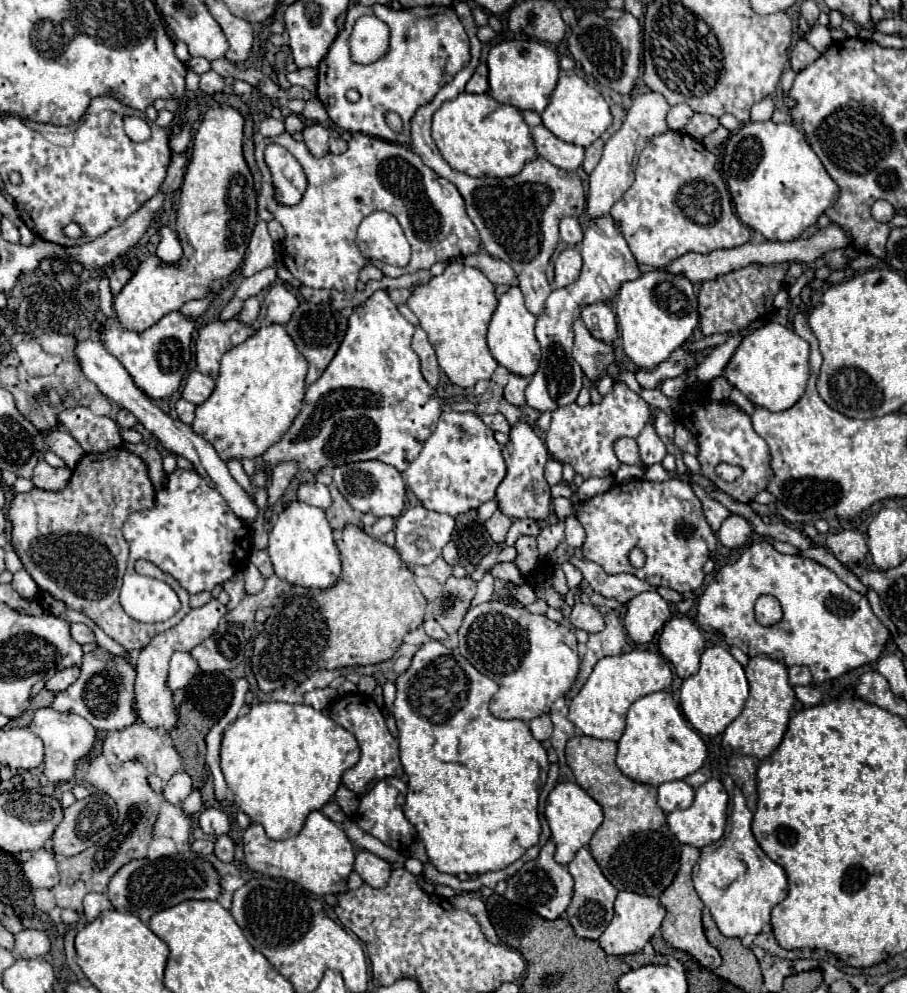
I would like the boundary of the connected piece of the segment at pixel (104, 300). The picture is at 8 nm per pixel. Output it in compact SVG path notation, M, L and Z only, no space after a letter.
M102 275L100 277L100 311L108 317L108 319L116 319L116 313L112 309L112 293L110 293L110 287L108 287L108 277Z

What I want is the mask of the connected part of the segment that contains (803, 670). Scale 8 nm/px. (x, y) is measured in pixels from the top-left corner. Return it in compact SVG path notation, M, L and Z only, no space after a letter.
M802 665L788 667L788 677L790 677L790 685L792 687L796 687L796 685L810 685L812 683L810 669L808 667L802 667Z

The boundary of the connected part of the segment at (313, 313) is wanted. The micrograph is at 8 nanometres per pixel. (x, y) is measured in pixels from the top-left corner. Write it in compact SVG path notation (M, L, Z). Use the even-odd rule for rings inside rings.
M306 301L300 303L300 307L294 311L292 319L286 323L286 333L294 341L296 349L308 361L308 375L306 375L308 385L314 383L324 373L324 369L332 361L332 357L336 355L336 351L338 351L338 347L346 335L346 327L348 327L348 319L340 311L330 309L326 305L312 305Z

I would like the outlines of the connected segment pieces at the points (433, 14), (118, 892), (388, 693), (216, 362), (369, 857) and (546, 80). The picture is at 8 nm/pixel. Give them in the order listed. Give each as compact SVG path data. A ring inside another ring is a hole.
M354 1L346 13L346 27L334 39L328 55L318 65L318 99L328 111L334 125L350 133L368 133L386 141L396 141L400 145L410 145L410 119L418 107L432 101L432 97L442 87L442 75L452 73L452 77L470 63L470 39L454 11L454 7L410 7L410 9L392 9L388 5L370 5L364 7ZM362 15L376 15L390 27L390 51L384 59L372 65L356 65L350 59L348 37L352 25ZM348 89L360 93L358 103L346 99ZM386 111L396 111L404 121L404 131L394 133L386 125Z
M156 859L156 861L130 861L108 883L108 899L116 911L128 911L148 923L148 919L168 907L186 899L218 899L220 875L212 863L204 859Z
M386 681L384 685L384 715L389 716L390 710L394 703L394 695L396 695L396 687L392 681Z
M234 315L230 321L214 319L198 329L196 337L196 365L198 371L210 377L218 375L220 369L220 357L228 351L246 341L256 329L248 323L242 323L238 315Z
M360 851L356 855L356 863L354 863L354 871L362 877L362 881L374 889L382 889L384 885L388 885L390 879L390 865L380 859L378 855L370 853L370 851Z
M512 39L494 45L486 59L488 65L488 93L500 101L514 105L520 111L536 111L542 113L550 101L550 95L558 83L560 67L558 54L547 43L534 39Z

